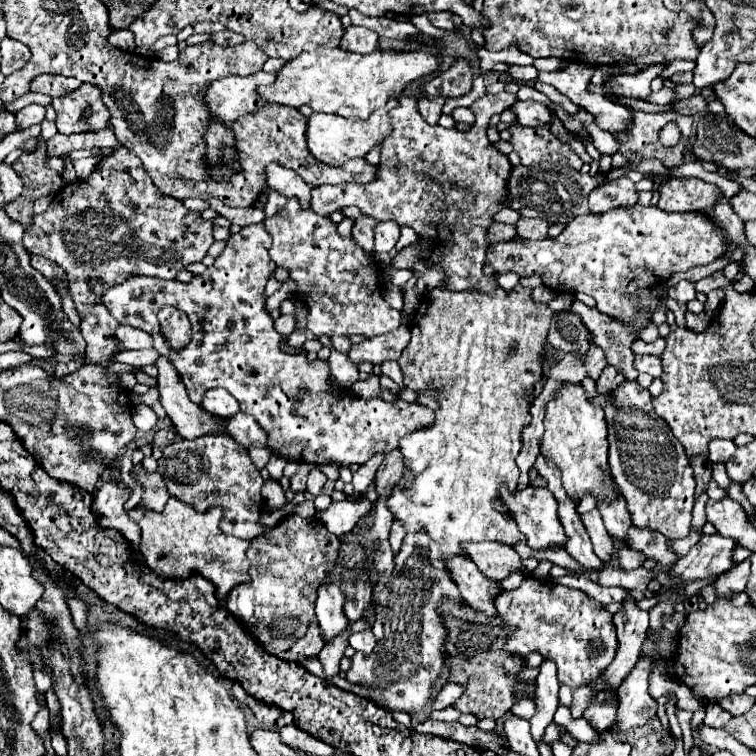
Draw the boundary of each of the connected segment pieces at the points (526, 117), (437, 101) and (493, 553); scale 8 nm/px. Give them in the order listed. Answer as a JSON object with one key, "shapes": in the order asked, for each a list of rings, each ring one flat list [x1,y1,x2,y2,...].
{"shapes":[[[518,101,514,107,510,107,518,115,520,125,550,125,554,121,554,115,550,109,536,101]],[[422,97,418,101,418,111,428,125,436,125,442,115,442,105,444,105,442,97]],[[462,541,460,545,462,551,478,565,478,569,492,579,504,579,512,571,520,569,520,555,516,555,514,549,506,543]]]}

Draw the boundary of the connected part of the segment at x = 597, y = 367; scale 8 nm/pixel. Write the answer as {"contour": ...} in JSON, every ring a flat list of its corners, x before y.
{"contour":[[590,339,590,347,588,347,588,353,586,353,584,361,581,361,577,352,572,351,570,353,574,353,574,357,582,363,582,367,584,367,584,371,586,371,586,376,590,377,590,379,598,379,598,375,600,375,602,369,606,367,604,351,602,351,598,345,594,345,592,339]]}

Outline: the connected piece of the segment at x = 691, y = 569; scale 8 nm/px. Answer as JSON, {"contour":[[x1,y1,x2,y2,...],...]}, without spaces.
{"contour":[[720,533,702,535,702,539,670,569,670,573,686,581,720,575,732,567,734,545,734,539,722,537]]}

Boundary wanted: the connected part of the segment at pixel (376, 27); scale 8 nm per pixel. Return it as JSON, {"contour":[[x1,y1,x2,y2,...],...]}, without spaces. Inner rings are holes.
{"contour":[[350,9,348,15,350,15,354,25,362,25,362,27,366,27,366,29,370,29,370,31,378,33,380,37,386,37,386,39,398,39,402,43,408,43,408,35,418,33,418,29,412,23,400,23,400,21,394,21,388,17,370,19,370,17,362,15,360,11,354,11,354,9]]}

